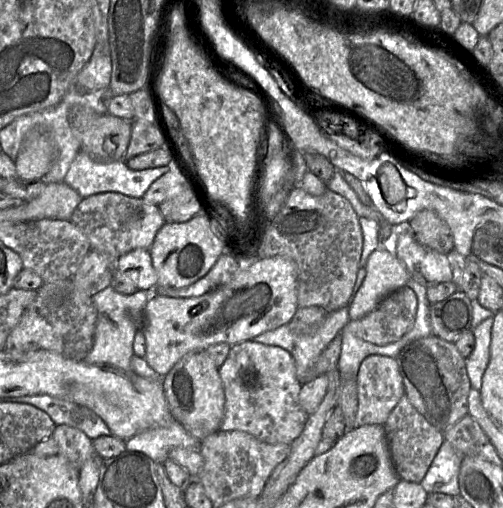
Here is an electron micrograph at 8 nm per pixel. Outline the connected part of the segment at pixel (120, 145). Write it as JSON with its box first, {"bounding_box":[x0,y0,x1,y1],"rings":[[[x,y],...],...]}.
{"bounding_box":[67,105,131,162],"rings":[[[82,105],[70,106],[67,119],[80,142],[80,152],[101,162],[123,159],[131,137],[131,121],[98,114]]]}

